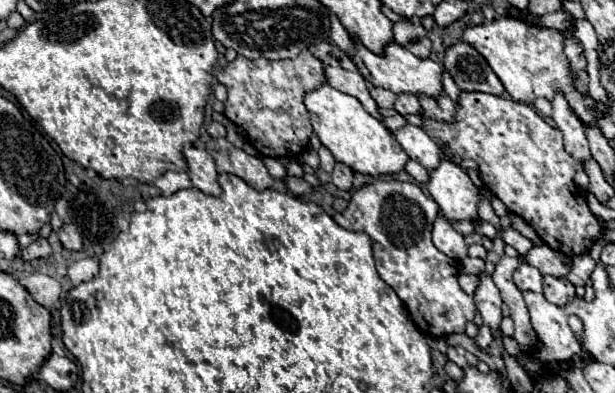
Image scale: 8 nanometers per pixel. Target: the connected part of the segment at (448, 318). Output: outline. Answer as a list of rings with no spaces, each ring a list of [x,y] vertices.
[[[381,180],[355,190],[349,206],[333,218],[345,230],[369,234],[377,272],[407,306],[415,326],[427,336],[449,336],[465,332],[465,324],[473,320],[477,306],[473,296],[461,290],[455,262],[431,242],[431,224],[437,214],[439,206],[417,184]]]

